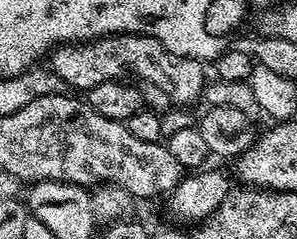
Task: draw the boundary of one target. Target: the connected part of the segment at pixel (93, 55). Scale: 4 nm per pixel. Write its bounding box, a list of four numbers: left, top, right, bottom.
[48,33,208,111]

